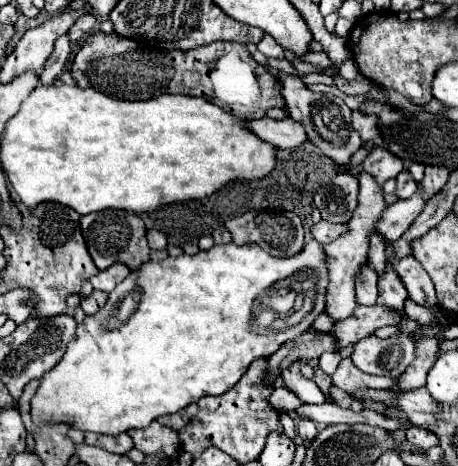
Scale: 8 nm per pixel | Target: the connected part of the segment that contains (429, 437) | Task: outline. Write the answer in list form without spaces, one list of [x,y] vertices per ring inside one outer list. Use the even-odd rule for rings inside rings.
[[[414,425],[406,431],[406,439],[412,441],[412,443],[416,443],[420,449],[430,449],[430,447],[438,445],[436,435],[432,435],[430,431],[424,431],[420,427],[414,427]]]

